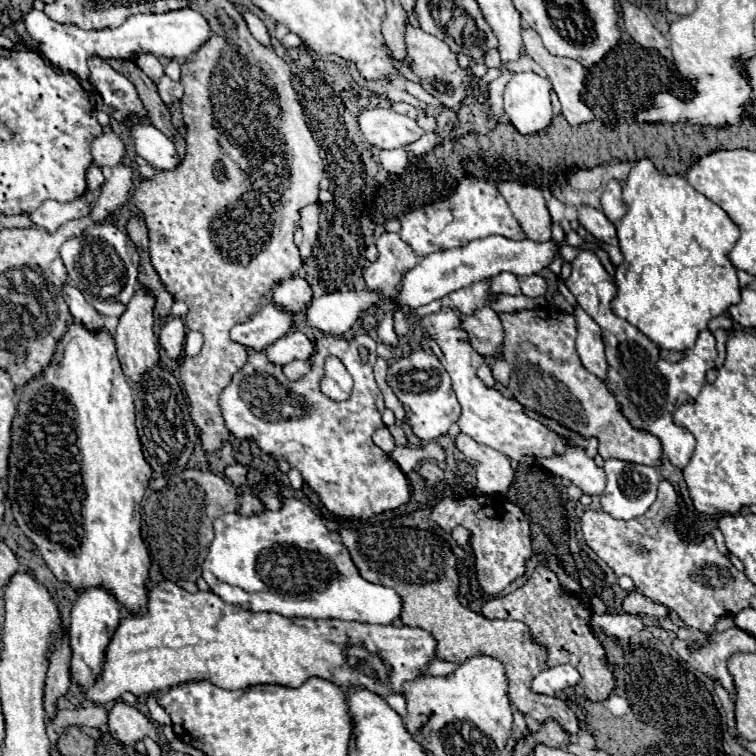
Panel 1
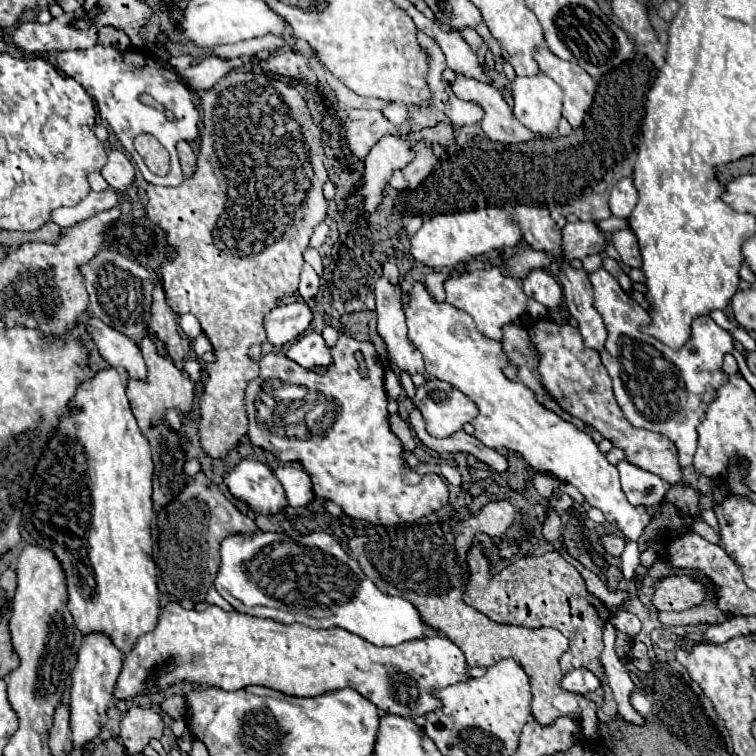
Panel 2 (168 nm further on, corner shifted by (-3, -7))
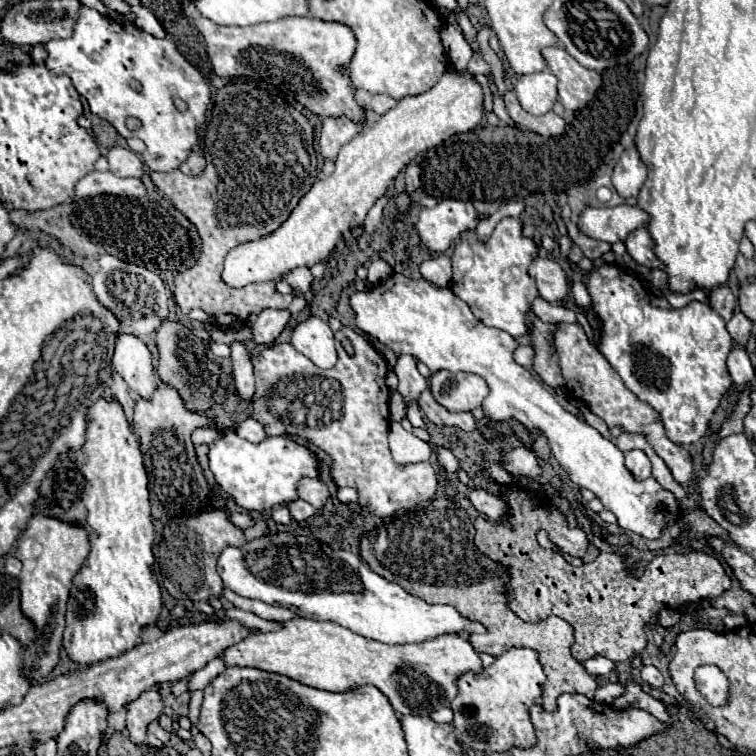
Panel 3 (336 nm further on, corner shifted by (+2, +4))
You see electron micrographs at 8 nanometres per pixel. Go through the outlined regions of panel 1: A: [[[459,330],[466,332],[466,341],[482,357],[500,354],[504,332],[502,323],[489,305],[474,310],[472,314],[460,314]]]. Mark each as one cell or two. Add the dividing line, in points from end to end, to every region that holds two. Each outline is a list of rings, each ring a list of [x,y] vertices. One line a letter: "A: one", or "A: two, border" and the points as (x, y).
A: one

